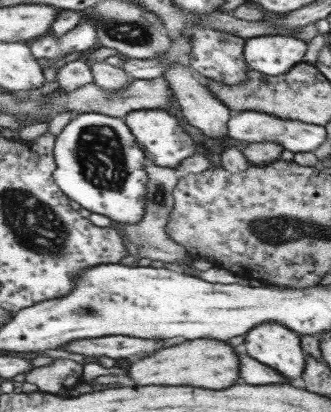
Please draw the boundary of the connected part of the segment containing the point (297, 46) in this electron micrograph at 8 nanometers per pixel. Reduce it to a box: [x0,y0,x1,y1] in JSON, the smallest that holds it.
[242,35,305,76]

